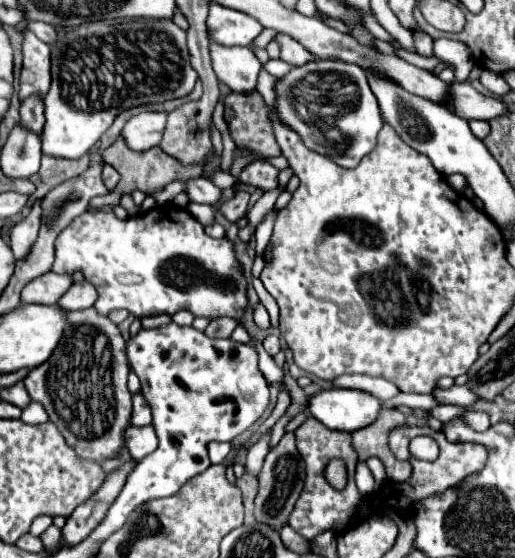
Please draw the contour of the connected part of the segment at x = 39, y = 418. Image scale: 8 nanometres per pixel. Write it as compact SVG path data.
M30 402L28 408L22 410L22 418L20 418L20 420L36 426L36 424L44 424L44 422L48 422L48 414L46 414L46 410L44 410L42 404L38 404L38 402Z

